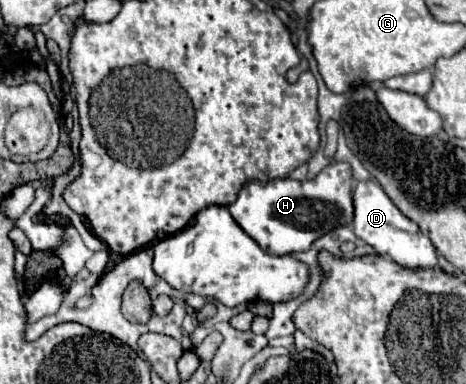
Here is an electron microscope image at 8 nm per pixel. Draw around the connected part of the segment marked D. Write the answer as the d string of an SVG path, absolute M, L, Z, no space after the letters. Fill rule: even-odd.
M375 180L359 182L353 192L353 204L355 204L355 220L353 220L353 232L357 238L373 246L373 250L381 256L389 256L393 262L407 270L417 268L439 268L439 254L437 248L431 244L427 236L421 234L419 226L405 218L397 206L391 202L391 198L381 190L381 186Z

